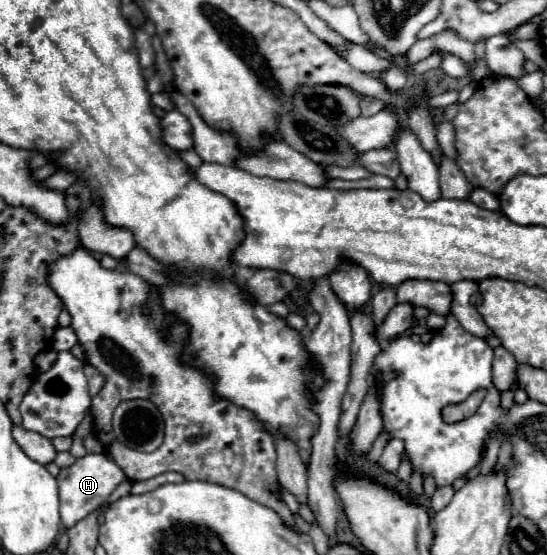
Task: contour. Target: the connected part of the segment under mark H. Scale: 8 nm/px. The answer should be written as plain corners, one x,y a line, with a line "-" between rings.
86,454
84,458
78,458
72,466
62,468
56,478
58,488
60,488
62,524
66,528
72,528
78,520
88,516
90,512
94,512
96,508
100,508
124,478
126,478
126,474
106,454

